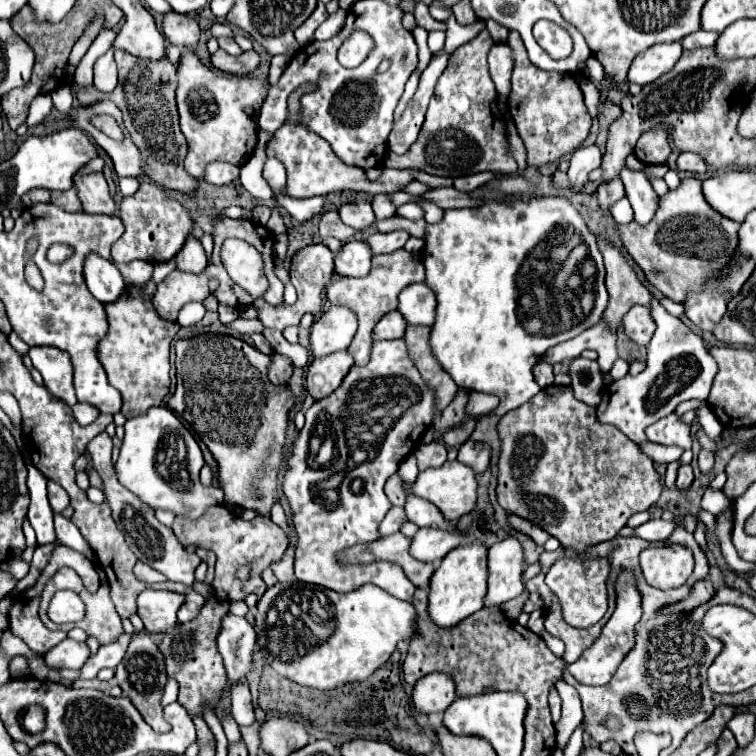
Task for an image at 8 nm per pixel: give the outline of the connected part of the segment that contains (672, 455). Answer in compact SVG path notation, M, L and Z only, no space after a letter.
M650 441L644 443L644 447L640 447L644 455L648 455L654 463L658 465L668 465L672 461L678 461L682 455L680 447L666 447L666 445L654 445Z

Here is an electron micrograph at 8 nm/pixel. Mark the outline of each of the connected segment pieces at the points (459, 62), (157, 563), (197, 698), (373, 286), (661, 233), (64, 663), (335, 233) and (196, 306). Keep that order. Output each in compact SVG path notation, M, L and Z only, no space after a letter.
M484 29L452 53L448 67L436 83L420 137L402 157L388 153L388 159L384 161L386 167L420 169L424 173L442 177L464 177L482 171L492 171L496 175L516 173L518 167L508 155L504 121L500 113L496 113L498 95L486 63L492 45L494 41Z
M100 433L96 435L90 443L88 443L88 453L92 455L92 465L94 469L100 473L102 481L104 481L104 495L106 501L112 509L112 517L116 527L124 533L128 547L136 553L136 557L154 567L156 571L164 573L170 581L180 581L184 585L192 585L194 583L194 571L196 567L202 563L202 559L196 553L188 553L186 547L176 539L176 535L172 533L170 527L162 525L156 517L154 517L154 509L144 505L144 501L140 501L136 495L132 495L132 491L124 489L124 485L116 479L116 471L112 465L112 439L108 433Z
M208 599L206 605L202 607L200 615L194 621L182 623L178 629L166 633L162 643L160 643L160 651L164 653L168 677L176 679L180 685L178 703L182 707L186 707L186 711L190 715L202 715L204 703L214 707L214 703L218 701L218 697L222 695L222 691L228 685L224 663L222 663L220 653L216 649L216 635L220 631L220 621L222 621L226 611L228 611L226 601Z
M398 249L394 253L388 255L376 255L372 259L372 271L366 277L340 277L334 279L328 287L326 287L326 299L332 305L346 305L348 309L352 309L358 317L358 331L348 347L348 353L352 353L354 357L354 365L364 365L370 359L370 349L372 349L372 327L392 309L396 309L398 305L398 293L424 279L424 265L422 265L422 257L408 253L404 249Z
M688 177L682 179L678 189L668 191L660 199L660 207L652 223L638 225L632 221L618 227L626 251L642 267L646 279L672 301L684 303L688 291L700 291L700 287L704 287L704 279L716 275L716 269L722 269L730 261L738 245L740 223L716 213L704 201L702 181Z
M64 639L54 649L44 655L44 661L50 669L80 669L90 657L90 649L86 643L78 643L74 639Z
M326 211L320 219L320 235L322 237L336 237L342 243L346 243L356 235L356 231L352 227L344 225L336 211Z
M186 303L180 313L178 313L178 323L182 327L190 327L190 325L196 325L202 317L204 317L206 309L202 303Z

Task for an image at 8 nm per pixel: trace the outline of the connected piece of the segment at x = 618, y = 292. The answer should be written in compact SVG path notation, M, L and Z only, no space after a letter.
M596 235L596 239L604 257L606 287L610 293L610 303L604 311L604 319L610 323L610 327L614 327L614 331L617 331L622 325L624 313L632 305L638 303L650 307L650 291L638 281L634 269L628 265L620 247L614 247L602 235Z

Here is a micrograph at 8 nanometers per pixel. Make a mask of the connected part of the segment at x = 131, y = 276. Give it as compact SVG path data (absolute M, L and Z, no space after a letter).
M134 259L130 263L120 263L118 269L122 271L122 275L126 279L126 285L142 287L152 277L152 263L140 261L140 259Z

